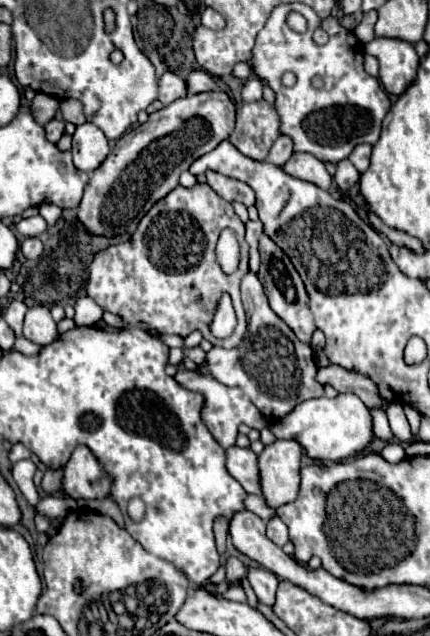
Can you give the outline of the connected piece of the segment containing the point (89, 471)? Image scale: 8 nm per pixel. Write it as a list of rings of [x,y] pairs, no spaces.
[[[79,445],[65,471],[63,471],[63,493],[71,499],[107,499],[111,495],[111,477],[91,453],[89,447]]]

